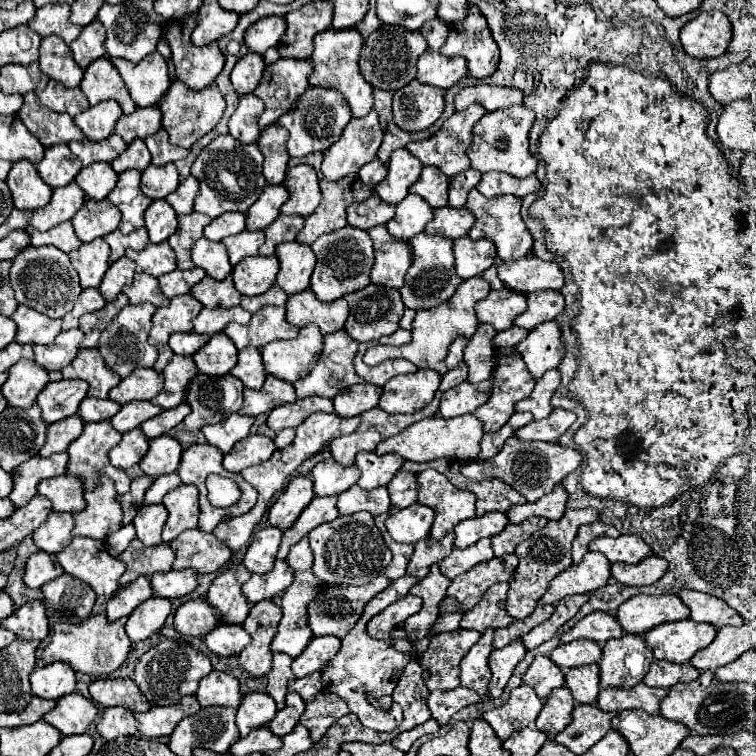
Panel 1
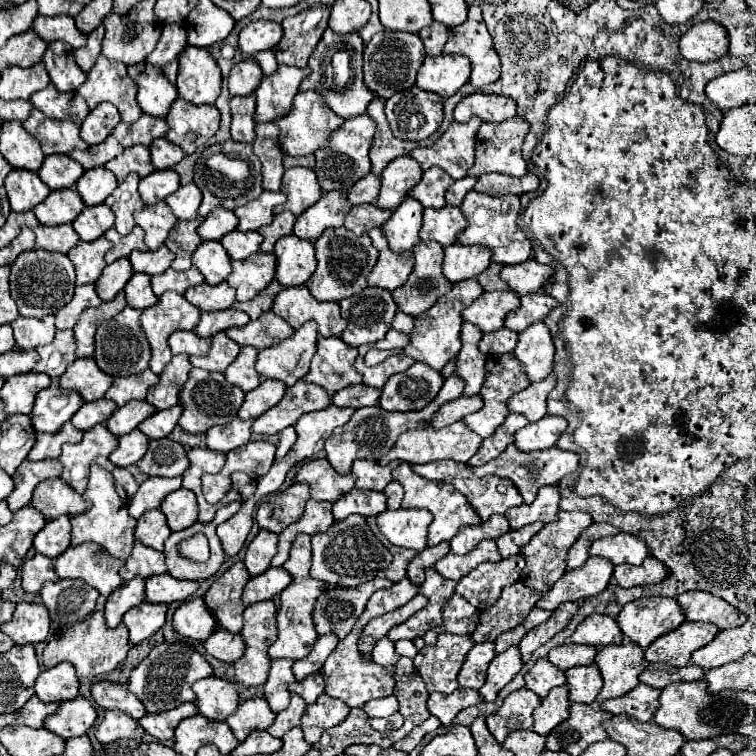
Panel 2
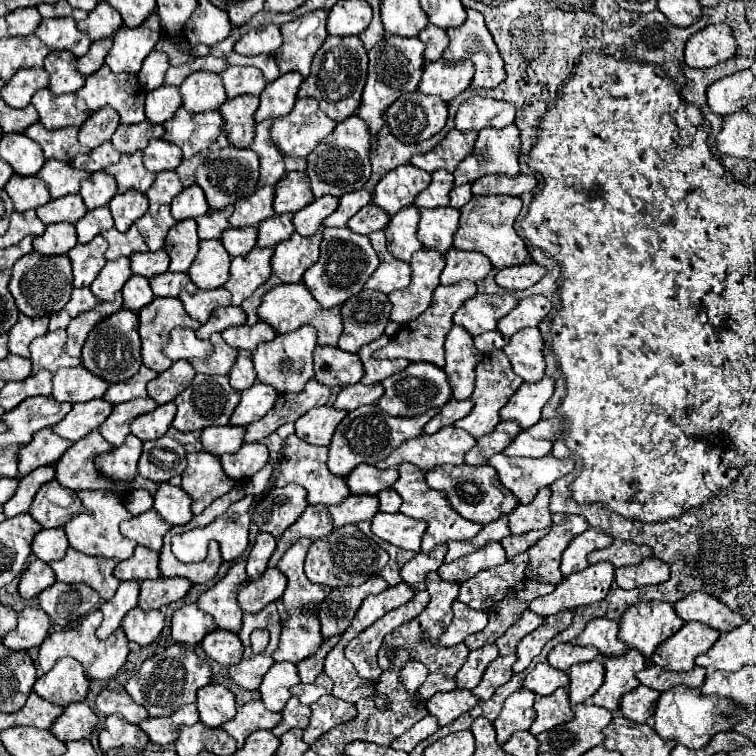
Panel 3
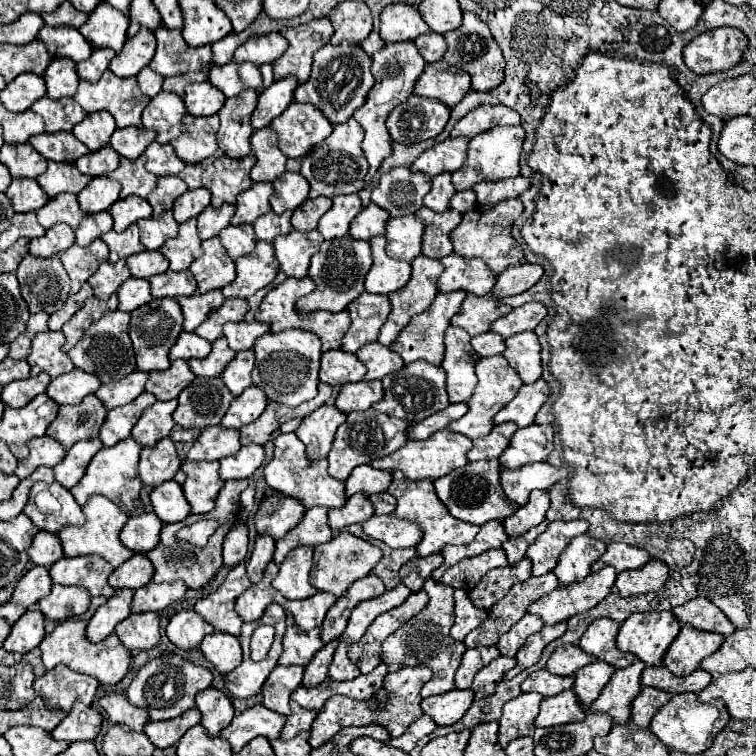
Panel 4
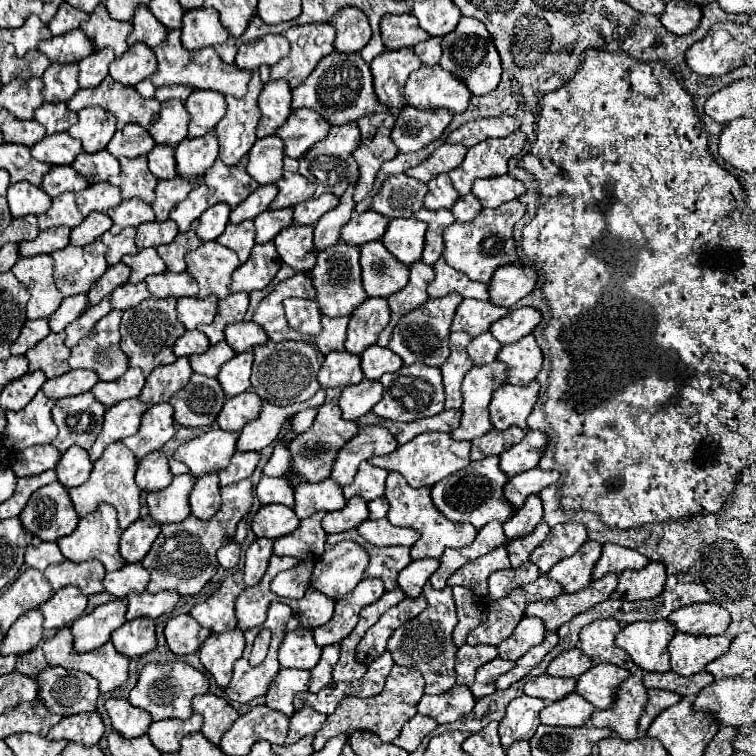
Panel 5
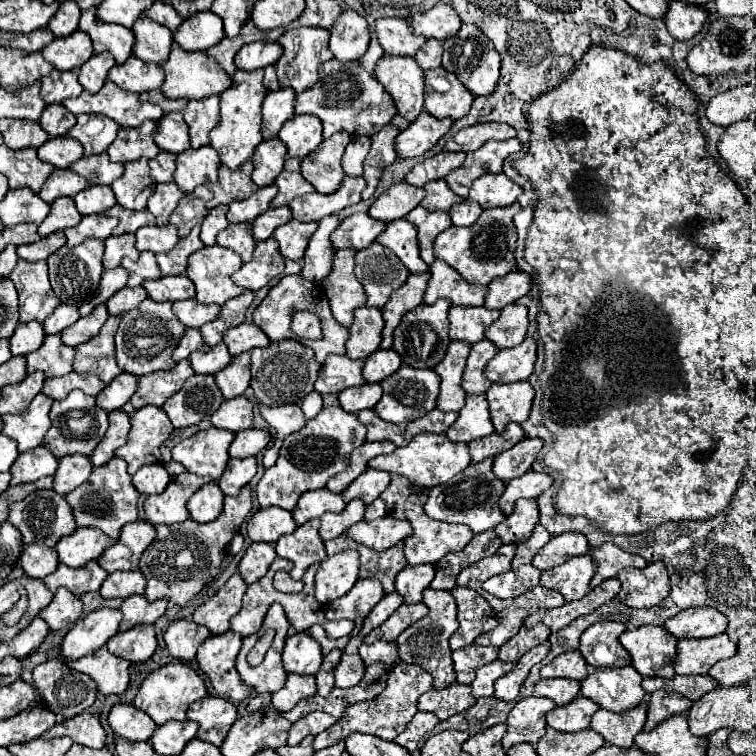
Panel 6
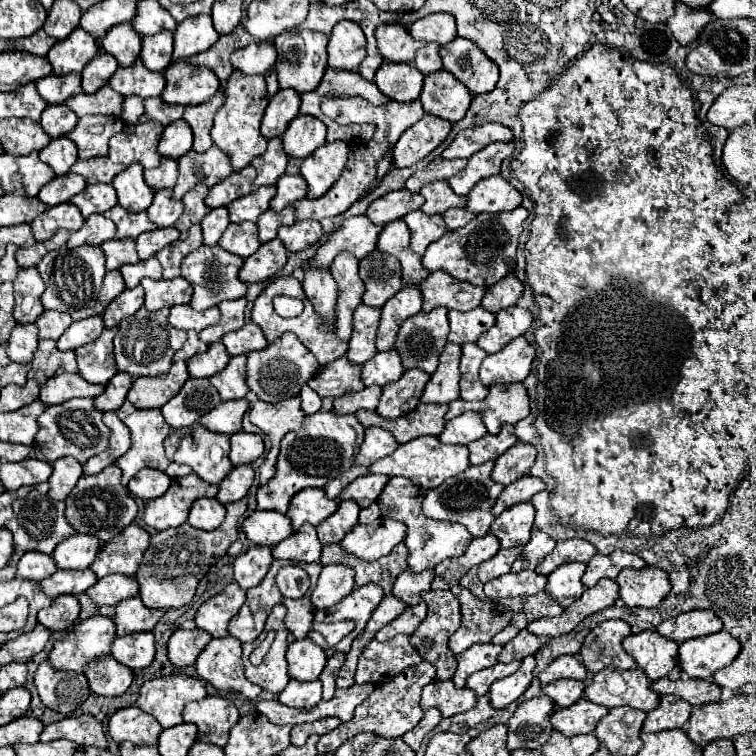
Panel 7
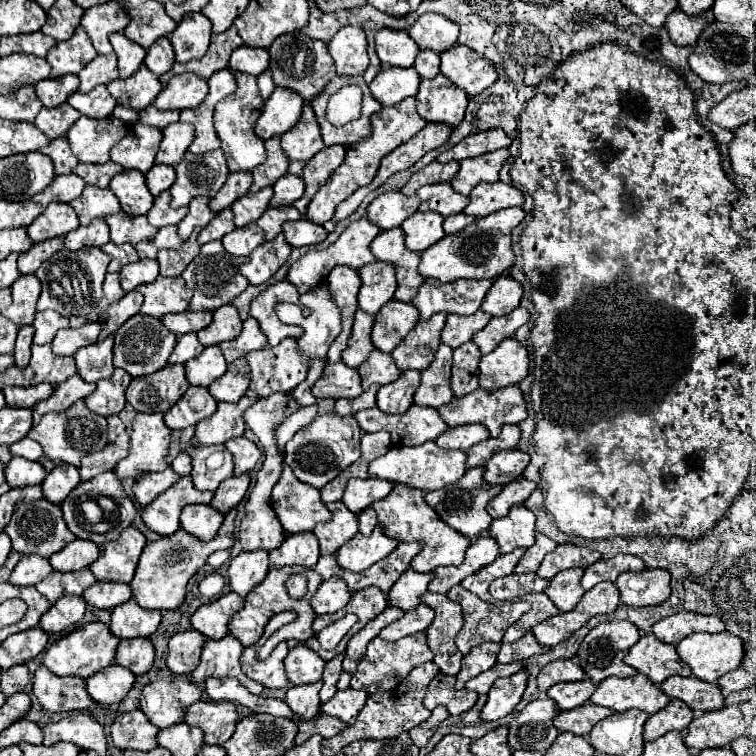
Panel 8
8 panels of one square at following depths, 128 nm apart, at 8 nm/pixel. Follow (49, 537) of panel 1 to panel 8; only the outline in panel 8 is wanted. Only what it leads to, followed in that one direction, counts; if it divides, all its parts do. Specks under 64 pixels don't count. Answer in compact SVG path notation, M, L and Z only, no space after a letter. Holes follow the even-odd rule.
M22 556L20 562L16 564L12 576L10 576L10 584L14 586L30 586L30 584L38 584L42 582L48 574L52 574L54 568L50 566L48 558L40 558L40 556Z

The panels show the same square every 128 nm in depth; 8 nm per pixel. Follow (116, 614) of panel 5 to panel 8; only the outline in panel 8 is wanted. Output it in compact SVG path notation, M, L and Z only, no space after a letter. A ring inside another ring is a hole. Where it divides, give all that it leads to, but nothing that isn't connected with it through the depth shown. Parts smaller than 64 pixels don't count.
M88 622L84 626L80 626L78 630L70 632L68 636L60 638L58 642L54 642L48 652L44 654L44 666L52 672L56 672L58 676L70 676L76 674L80 678L90 678L92 674L100 672L102 668L110 666L114 662L114 652L118 646L118 638L110 632L108 624L104 622Z

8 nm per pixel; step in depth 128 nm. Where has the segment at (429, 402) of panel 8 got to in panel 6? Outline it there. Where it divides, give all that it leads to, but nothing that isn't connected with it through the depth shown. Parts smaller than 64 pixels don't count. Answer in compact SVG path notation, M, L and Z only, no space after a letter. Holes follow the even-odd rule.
M452 340L444 360L434 368L442 378L438 410L442 412L458 412L464 406L466 392L462 388L462 374L466 366L466 358L470 352L470 344L464 340Z

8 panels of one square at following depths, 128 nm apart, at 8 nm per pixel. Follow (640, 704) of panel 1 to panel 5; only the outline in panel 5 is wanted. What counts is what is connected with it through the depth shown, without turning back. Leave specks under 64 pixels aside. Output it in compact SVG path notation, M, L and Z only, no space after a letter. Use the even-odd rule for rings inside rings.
M648 690L648 702L644 706L644 712L638 720L638 732L640 736L646 734L648 726L652 724L652 720L664 710L664 708L670 708L672 704L676 704L680 700L678 694L674 692L668 692L668 690Z

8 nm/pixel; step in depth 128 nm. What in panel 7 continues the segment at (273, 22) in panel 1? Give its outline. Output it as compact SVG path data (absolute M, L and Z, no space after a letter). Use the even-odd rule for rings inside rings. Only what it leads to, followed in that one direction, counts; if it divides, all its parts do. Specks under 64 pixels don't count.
M270 42L248 44L232 54L232 66L244 74L266 74L276 62L276 48Z

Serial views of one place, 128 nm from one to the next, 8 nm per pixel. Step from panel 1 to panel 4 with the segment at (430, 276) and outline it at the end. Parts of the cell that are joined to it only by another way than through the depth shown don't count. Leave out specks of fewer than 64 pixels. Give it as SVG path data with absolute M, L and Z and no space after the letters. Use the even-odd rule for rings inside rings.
M420 254L412 262L410 282L402 290L392 292L388 296L390 304L392 304L392 312L380 330L380 338L378 338L380 344L390 346L394 342L394 338L398 336L398 332L408 324L408 320L414 314L424 312L432 304L434 296L438 294L436 282L438 282L438 276L442 274L442 270L444 270L444 266L440 264L440 260L432 260L424 254Z

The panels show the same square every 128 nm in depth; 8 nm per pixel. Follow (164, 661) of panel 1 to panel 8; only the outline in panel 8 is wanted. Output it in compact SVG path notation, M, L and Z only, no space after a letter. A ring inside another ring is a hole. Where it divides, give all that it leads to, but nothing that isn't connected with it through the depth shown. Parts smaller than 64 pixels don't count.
M186 678L156 680L144 686L140 694L140 710L158 728L168 728L184 720L186 708L202 698L200 686Z

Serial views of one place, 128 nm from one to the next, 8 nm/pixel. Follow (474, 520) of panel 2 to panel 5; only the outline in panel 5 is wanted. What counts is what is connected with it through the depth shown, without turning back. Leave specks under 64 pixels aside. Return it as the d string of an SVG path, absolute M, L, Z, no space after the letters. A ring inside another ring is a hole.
M390 472L388 480L386 480L386 498L390 502L390 510L388 510L388 520L394 526L406 526L406 528L414 528L418 530L422 536L420 540L412 546L412 558L440 558L444 548L462 548L472 544L472 540L476 538L476 528L472 524L456 524L450 522L448 518L444 518L444 514L440 514L432 502L430 496L430 486L424 488L412 488L404 482L402 474Z

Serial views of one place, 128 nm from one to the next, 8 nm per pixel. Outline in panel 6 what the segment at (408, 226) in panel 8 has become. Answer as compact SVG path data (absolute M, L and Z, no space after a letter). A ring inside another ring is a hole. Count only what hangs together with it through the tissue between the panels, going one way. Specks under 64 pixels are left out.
M416 206L406 220L410 220L416 228L418 228L418 242L420 242L420 256L426 264L434 262L434 240L440 232L444 232L446 228L452 226L452 220L448 216L448 212L430 212L424 210L422 206Z

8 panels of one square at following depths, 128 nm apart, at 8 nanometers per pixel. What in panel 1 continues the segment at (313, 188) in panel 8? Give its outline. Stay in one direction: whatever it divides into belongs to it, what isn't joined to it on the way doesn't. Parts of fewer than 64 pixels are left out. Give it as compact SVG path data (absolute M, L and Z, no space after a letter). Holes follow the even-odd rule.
M374 110L364 118L352 118L344 128L340 142L324 152L322 176L328 180L340 180L344 176L358 174L360 166L376 158L380 142L382 130Z

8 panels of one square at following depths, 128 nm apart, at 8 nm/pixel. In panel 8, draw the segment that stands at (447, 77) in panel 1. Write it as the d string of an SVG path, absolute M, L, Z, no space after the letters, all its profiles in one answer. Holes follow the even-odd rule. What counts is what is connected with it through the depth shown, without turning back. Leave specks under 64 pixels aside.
M438 74L432 80L422 80L416 100L418 114L426 122L446 122L450 126L458 126L464 120L468 106L468 94L444 74Z

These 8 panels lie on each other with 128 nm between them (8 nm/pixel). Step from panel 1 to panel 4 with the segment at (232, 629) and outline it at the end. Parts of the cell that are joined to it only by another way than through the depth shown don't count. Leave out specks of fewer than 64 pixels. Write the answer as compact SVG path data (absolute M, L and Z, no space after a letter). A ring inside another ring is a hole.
M212 632L204 638L200 644L200 650L204 652L206 660L216 666L220 674L232 672L242 662L242 650L236 636L226 632Z

